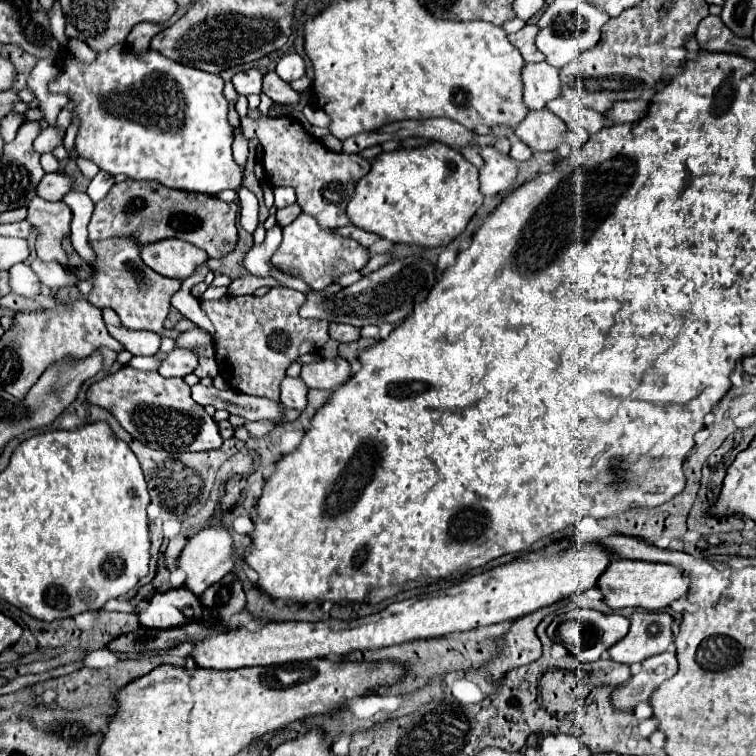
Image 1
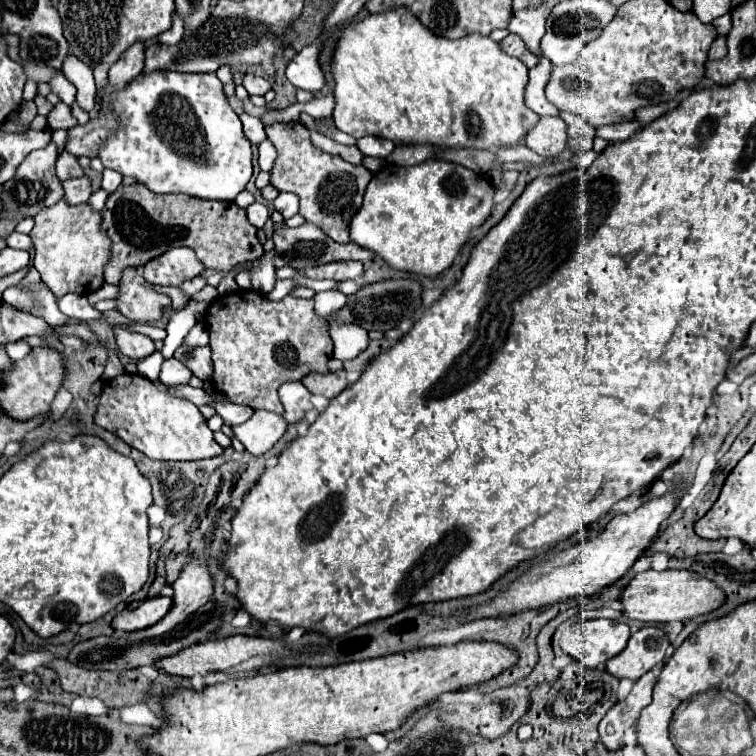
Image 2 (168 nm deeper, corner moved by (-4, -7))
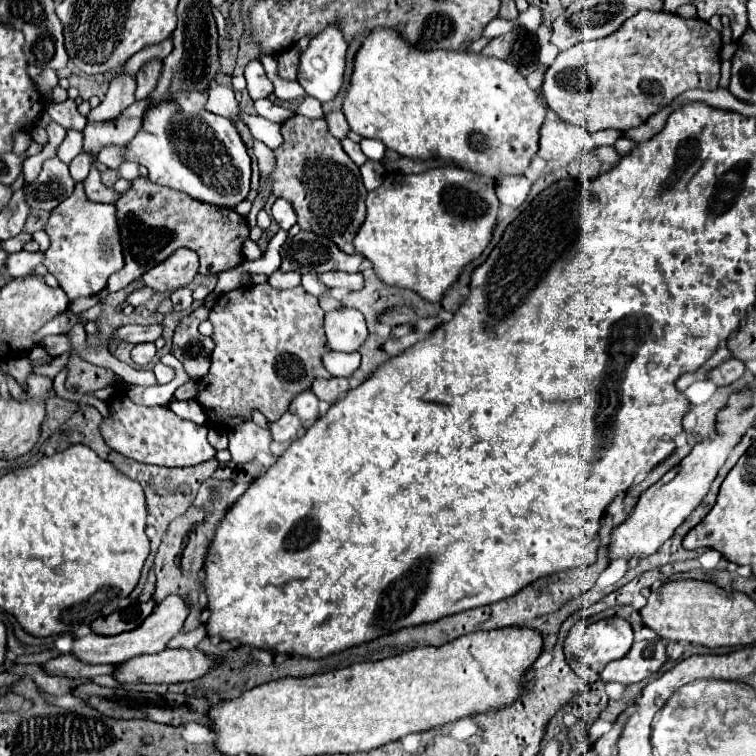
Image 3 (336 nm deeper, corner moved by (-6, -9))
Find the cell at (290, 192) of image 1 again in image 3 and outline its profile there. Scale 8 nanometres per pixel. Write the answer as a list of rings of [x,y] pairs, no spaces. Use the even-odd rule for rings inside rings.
[[[277,198],[277,200],[275,200],[275,204],[273,204],[273,208],[271,208],[271,218],[273,218],[285,232],[297,222],[297,214],[295,214],[293,206],[291,206],[287,200],[283,200],[283,198]]]

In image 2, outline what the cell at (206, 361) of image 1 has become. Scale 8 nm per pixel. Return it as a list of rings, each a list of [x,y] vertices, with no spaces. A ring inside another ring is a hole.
[[[181,346],[181,348],[175,350],[175,358],[179,362],[183,362],[203,382],[213,378],[213,362],[211,362],[211,350],[209,348],[189,350],[189,348]]]

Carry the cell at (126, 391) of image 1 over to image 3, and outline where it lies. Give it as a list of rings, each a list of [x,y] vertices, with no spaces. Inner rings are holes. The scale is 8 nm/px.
[[[119,390],[111,400],[113,422],[103,422],[101,432],[105,442],[119,454],[143,464],[183,468],[197,466],[215,456],[215,448],[207,442],[207,428],[195,422],[183,420],[167,406],[139,406],[127,400],[125,390]]]

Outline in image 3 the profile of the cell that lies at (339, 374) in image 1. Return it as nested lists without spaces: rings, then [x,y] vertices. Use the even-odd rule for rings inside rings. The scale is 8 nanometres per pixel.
[[[317,378],[311,386],[311,392],[315,392],[315,396],[319,400],[325,400],[329,404],[339,400],[347,390],[349,390],[347,378],[329,378],[329,380],[327,378]]]

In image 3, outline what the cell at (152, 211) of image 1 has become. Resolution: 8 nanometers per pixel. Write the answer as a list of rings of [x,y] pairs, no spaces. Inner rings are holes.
[[[149,178],[133,180],[133,188],[125,192],[117,206],[117,220],[121,226],[121,242],[125,252],[123,270],[111,274],[107,290],[117,292],[141,278],[147,270],[163,262],[177,248],[195,250],[201,262],[201,274],[215,274],[235,268],[243,262],[241,244],[249,236],[249,226],[243,216],[229,208],[201,204],[183,192],[149,182]]]

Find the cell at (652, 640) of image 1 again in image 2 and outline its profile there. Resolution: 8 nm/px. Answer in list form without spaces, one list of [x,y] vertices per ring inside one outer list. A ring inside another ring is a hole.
[[[645,626],[631,634],[629,644],[625,646],[625,652],[621,652],[621,656],[607,660],[607,672],[617,678],[637,680],[665,658],[667,646],[669,640],[661,628]]]

